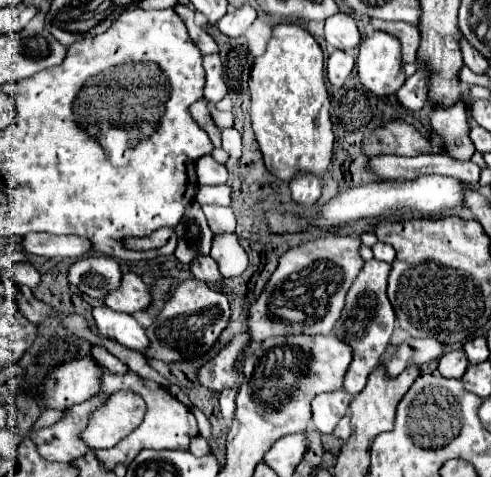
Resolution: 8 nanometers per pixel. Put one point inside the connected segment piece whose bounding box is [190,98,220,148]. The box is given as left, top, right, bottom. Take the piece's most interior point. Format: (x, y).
(200, 113)

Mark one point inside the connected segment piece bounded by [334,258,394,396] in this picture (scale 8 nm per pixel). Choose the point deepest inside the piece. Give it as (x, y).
(367, 321)

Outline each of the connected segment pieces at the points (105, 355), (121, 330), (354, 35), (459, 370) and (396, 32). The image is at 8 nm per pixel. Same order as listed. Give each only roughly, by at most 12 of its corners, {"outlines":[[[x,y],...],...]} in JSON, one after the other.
{"outlines":[[[92,346],[94,356],[112,374],[126,374],[128,366],[106,348]],[[94,308],[102,336],[130,350],[148,350],[144,328],[130,314]],[[352,16],[326,18],[324,38],[338,50],[354,50],[360,30]],[[450,350],[438,360],[438,372],[460,378],[468,360],[464,350]],[[370,22],[400,40],[404,62],[416,60],[420,32],[408,22]]]}

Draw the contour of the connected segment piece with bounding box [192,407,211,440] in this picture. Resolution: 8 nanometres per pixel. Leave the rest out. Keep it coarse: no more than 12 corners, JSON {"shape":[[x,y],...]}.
{"shape":[[197,407],[192,409],[199,433],[206,440],[211,434],[211,424]]}

